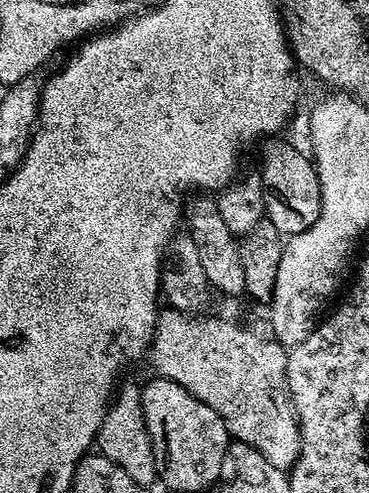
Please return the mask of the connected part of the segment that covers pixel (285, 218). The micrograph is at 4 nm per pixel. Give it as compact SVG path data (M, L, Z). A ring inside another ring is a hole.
M272 137L267 140L264 147L264 183L277 195L278 198L273 201L269 207L266 207L266 217L274 225L274 229L280 231L281 236L287 237L297 235L299 231L305 231L318 219L320 212L320 182L316 176L315 162L307 154L304 155L292 143L280 139L284 137Z

